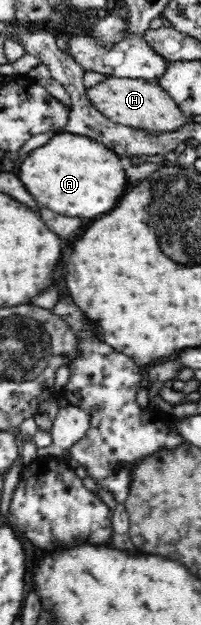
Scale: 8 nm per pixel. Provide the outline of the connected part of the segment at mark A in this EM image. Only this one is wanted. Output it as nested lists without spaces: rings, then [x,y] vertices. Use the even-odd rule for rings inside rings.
[[[66,131],[52,134],[45,145],[29,152],[20,166],[16,175],[41,206],[73,218],[95,218],[113,210],[130,187],[121,158],[113,150]]]

